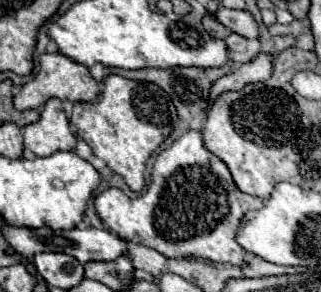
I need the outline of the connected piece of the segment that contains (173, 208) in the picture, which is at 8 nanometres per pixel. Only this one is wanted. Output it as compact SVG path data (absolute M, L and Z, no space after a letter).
M189 130L179 140L175 140L173 146L165 148L157 156L157 162L151 172L149 188L143 196L133 200L121 194L119 188L109 188L95 198L95 210L105 222L107 230L119 234L123 240L153 248L167 258L203 258L209 262L233 264L233 266L247 264L245 250L235 242L235 232L241 224L241 218L249 210L259 210L259 208L263 208L263 200L253 198L235 186L225 162L203 146L199 130Z

